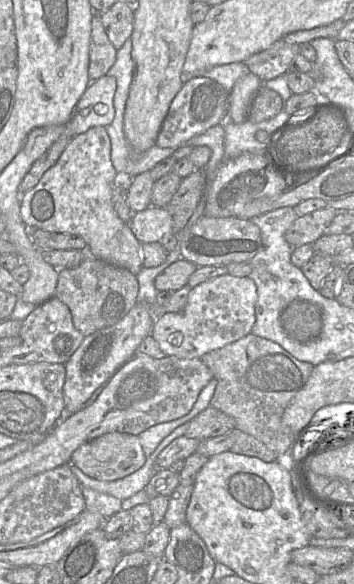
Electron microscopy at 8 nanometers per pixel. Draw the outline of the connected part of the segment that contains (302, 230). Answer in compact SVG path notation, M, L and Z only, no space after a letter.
M325 207L298 217L286 231L286 241L293 248L304 244L313 245L316 240L324 235L326 228L333 221L337 213L335 209Z

